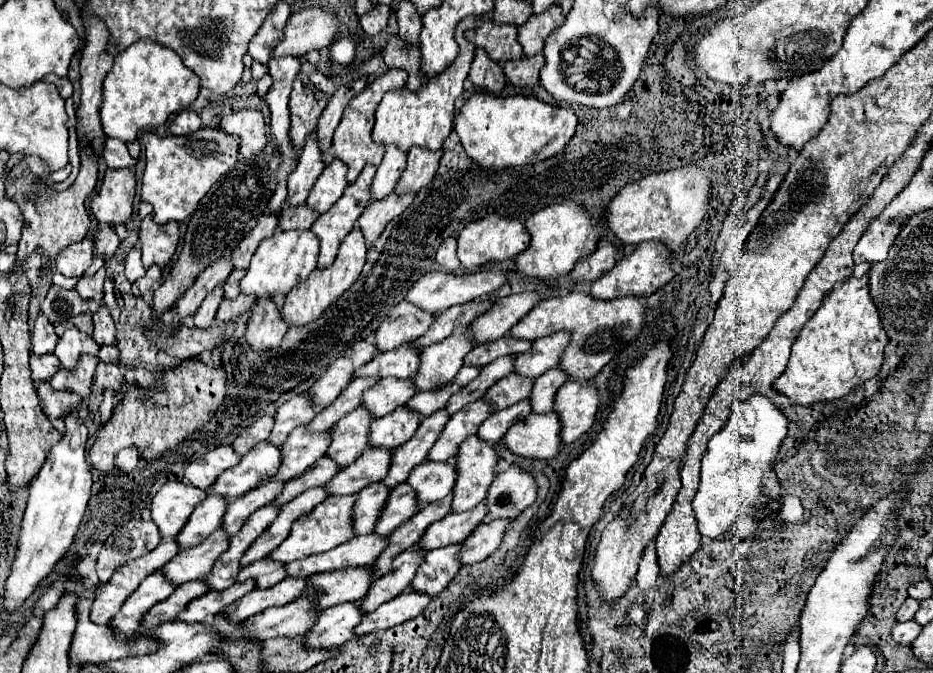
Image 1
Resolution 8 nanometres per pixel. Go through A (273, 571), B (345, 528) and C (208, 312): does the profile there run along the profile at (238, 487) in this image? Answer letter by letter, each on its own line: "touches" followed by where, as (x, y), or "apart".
A: apart
B: apart
C: apart

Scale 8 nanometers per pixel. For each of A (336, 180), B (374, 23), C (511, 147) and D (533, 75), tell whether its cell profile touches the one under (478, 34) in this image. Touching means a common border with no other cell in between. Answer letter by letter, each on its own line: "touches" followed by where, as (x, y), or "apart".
A: apart
B: apart
C: apart
D: touches (512, 58)

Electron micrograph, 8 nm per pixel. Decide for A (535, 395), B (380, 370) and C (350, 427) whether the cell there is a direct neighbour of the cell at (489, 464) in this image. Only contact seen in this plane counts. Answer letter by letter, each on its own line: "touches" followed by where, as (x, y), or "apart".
A: apart
B: apart
C: apart

